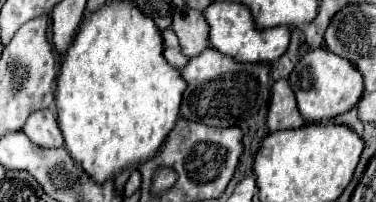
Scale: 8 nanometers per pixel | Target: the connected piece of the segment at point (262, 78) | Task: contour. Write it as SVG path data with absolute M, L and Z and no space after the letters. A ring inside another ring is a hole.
M205 49L201 55L189 59L185 69L181 69L181 75L187 83L181 101L181 115L189 121L211 127L233 127L243 119L251 119L269 103L271 67L267 63L239 63L217 49Z

